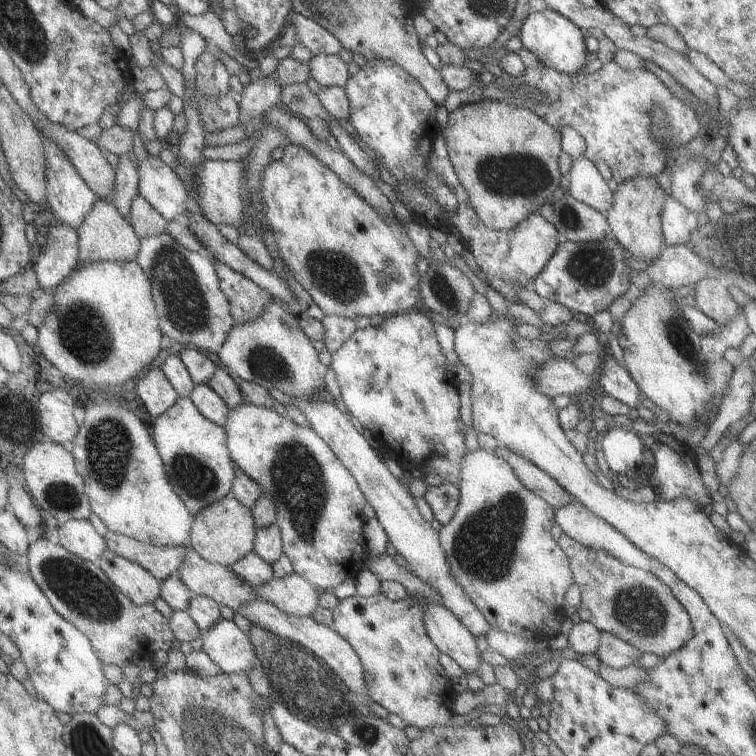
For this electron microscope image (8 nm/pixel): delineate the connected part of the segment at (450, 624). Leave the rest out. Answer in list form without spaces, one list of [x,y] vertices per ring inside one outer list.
[[[428,600],[423,613],[428,636],[436,648],[448,654],[466,672],[477,674],[482,660],[476,646],[476,637],[444,605]]]

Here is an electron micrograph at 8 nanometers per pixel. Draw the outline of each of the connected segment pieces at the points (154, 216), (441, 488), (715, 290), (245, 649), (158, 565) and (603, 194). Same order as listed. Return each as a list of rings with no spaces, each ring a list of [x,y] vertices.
[[[138,194],[132,199],[128,220],[139,239],[161,235],[167,230],[168,221]]]
[[[442,482],[439,486],[428,487],[423,497],[432,509],[434,518],[445,525],[456,512],[459,486]]]
[[[714,277],[699,280],[692,295],[696,298],[696,308],[720,325],[725,325],[743,312],[743,305],[739,305],[727,287]]]
[[[221,618],[200,634],[202,650],[222,673],[248,672],[255,664],[256,653],[249,635],[232,620]]]
[[[110,530],[106,533],[104,540],[107,548],[112,552],[139,564],[159,581],[166,580],[170,575],[175,576],[187,549],[186,545],[161,547]]]
[[[583,156],[573,160],[568,180],[568,190],[572,198],[601,213],[606,213],[610,208],[614,193],[591,160]]]

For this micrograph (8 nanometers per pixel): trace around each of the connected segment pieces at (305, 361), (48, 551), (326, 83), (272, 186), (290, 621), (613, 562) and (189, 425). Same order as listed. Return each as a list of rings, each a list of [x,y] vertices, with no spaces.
[[[272,300],[265,305],[265,310],[257,319],[241,325],[236,323],[230,329],[217,355],[232,376],[239,376],[268,390],[270,388],[278,388],[280,392],[289,394],[291,397],[309,397],[314,395],[315,392],[318,393],[323,390],[325,386],[324,378],[320,374],[319,353],[314,349],[312,341],[300,328],[297,316],[289,314],[282,308],[282,303],[276,300]]]
[[[45,538],[38,539],[28,547],[26,560],[29,575],[42,589],[52,608],[86,636],[102,664],[122,667],[132,656],[149,660],[157,650],[168,651],[172,648],[170,643],[174,636],[168,624],[169,618],[163,616],[153,603],[135,605],[130,602],[95,562],[80,558],[68,552],[62,545],[55,545]]]
[[[313,55],[307,65],[311,78],[321,87],[343,87],[350,78],[348,64],[338,55]]]
[[[290,143],[283,149],[282,158],[272,161],[263,170],[261,188],[259,189],[261,205],[285,266],[288,268],[289,273],[304,287],[304,290],[310,294],[316,306],[321,308],[325,315],[342,316],[342,318],[350,318],[350,320],[356,320],[358,317],[387,317],[419,308],[419,297],[421,296],[419,293],[420,276],[416,267],[419,253],[410,237],[408,237],[405,225],[400,223],[398,219],[387,219],[378,211],[375,211],[375,208],[371,207],[371,204],[368,204],[366,199],[363,199],[362,196],[353,191],[353,188],[342,182],[342,179],[328,165],[325,165],[317,156],[314,156],[305,148]]]
[[[260,599],[244,603],[238,612],[254,625],[265,628],[267,631],[273,632],[275,635],[284,639],[296,641],[311,651],[312,654],[319,656],[324,663],[328,664],[342,678],[342,682],[350,688],[351,695],[355,696],[356,711],[364,714],[370,712],[368,705],[372,701],[369,700],[363,666],[361,665],[359,656],[352,646],[350,646],[350,643],[346,639],[343,639],[335,630],[332,630],[329,626],[318,624],[311,616],[297,617],[286,614],[273,604]]]
[[[556,524],[551,528],[551,535],[569,558],[573,582],[581,590],[581,602],[576,612],[582,621],[621,638],[641,653],[659,657],[669,655],[690,640],[693,635],[690,615],[657,576],[624,564],[604,551],[582,546]]]
[[[179,397],[166,412],[157,416],[152,424],[152,440],[165,464],[168,480],[192,516],[231,492],[236,466],[227,449],[226,437],[224,427],[202,416],[189,397]]]

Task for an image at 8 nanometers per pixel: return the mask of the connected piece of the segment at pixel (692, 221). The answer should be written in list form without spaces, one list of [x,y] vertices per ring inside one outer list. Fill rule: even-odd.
[[[667,195],[661,214],[665,246],[688,245],[689,238],[697,227],[697,218],[698,214]]]

